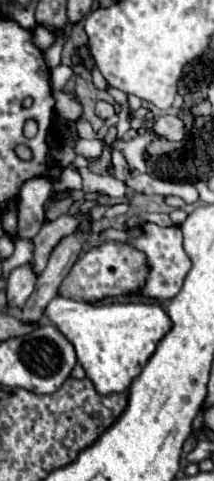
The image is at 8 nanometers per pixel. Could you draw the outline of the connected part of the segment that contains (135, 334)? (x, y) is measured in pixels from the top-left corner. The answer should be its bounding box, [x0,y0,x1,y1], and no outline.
[44,296,172,394]

